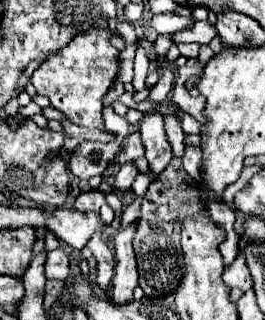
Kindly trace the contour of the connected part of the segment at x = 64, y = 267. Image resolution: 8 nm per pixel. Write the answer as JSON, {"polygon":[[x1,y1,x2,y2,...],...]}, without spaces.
{"polygon":[[55,249,47,253,45,275,47,279,63,279,63,281,69,277,69,259,63,249]]}

